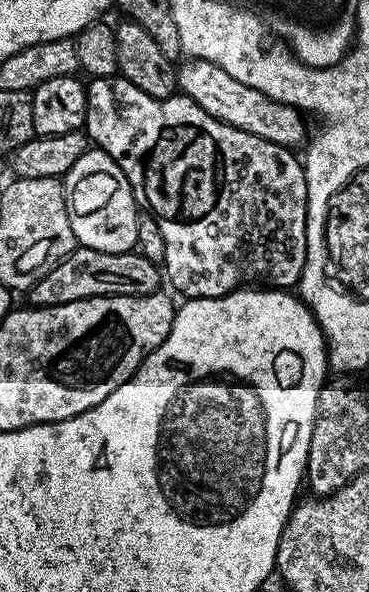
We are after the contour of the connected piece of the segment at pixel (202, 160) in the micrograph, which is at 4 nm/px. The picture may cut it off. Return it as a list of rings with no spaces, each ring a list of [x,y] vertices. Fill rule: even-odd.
[[[121,75],[97,76],[87,84],[87,122],[85,133],[88,141],[98,151],[109,154],[121,166],[126,174],[127,181],[131,187],[131,193],[135,195],[136,205],[146,210],[155,217],[157,226],[165,238],[165,276],[171,279],[171,284],[183,295],[183,298],[200,300],[201,298],[217,298],[227,296],[230,292],[236,291],[240,286],[270,286],[275,290],[291,290],[294,284],[297,285],[303,278],[303,267],[306,262],[306,178],[303,173],[304,165],[300,157],[289,148],[282,148],[280,144],[274,144],[268,140],[257,138],[253,134],[245,134],[245,130],[237,130],[201,110],[197,102],[189,97],[176,94],[158,100],[145,90],[137,90],[133,82],[129,82]]]

